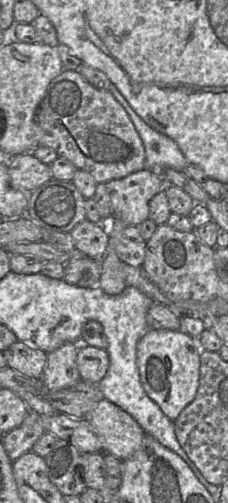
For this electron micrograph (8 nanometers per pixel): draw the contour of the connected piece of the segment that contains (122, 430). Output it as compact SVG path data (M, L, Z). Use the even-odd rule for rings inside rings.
M99 397L86 419L101 441L103 450L122 461L140 447L146 433L137 421L113 402Z

